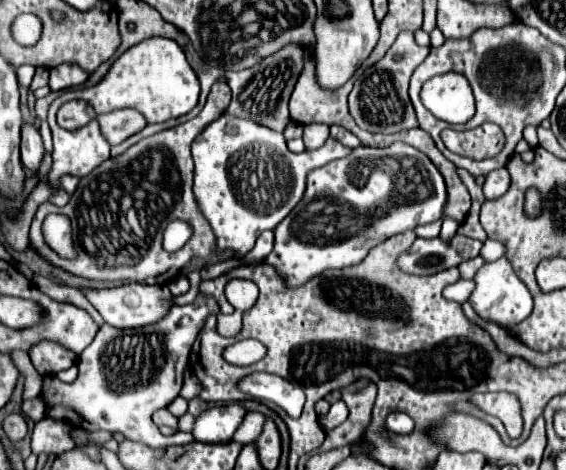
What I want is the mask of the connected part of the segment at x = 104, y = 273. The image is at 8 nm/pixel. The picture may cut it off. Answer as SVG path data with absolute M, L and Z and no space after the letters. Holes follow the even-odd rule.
M217 81L211 87L203 111L195 119L181 123L173 129L165 129L154 135L154 139L153 137L149 137L149 140L142 139L129 147L123 155L115 159L107 159L105 163L95 167L93 173L89 173L79 181L77 191L71 195L69 203L63 209L51 203L43 203L35 213L31 225L31 233L29 233L31 249L35 249L37 255L43 255L43 261L51 263L53 267L59 267L83 279L95 279L95 281L121 279L121 281L137 281L147 285L168 284L179 276L185 263L189 263L189 259L197 259L201 267L233 259L234 255L231 251L223 251L221 255L215 255L217 251L215 236L213 231L209 231L209 223L201 219L201 211L197 211L197 203L191 191L193 187L191 143L213 119L218 119L221 113L225 113L230 101L229 85L225 81ZM129 207L137 211L143 237L137 235L131 227L123 227L123 217ZM49 213L61 213L71 219L73 243L77 247L75 261L67 261L67 259L63 261L55 251L51 251L43 243L41 223ZM175 219L187 221L193 227L193 237L178 252L167 253L161 247L163 229L167 227L167 223Z

